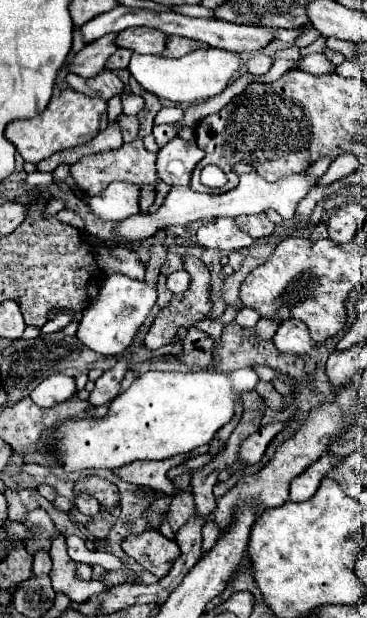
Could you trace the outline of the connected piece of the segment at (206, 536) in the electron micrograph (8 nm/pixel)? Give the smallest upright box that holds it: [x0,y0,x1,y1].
[203,522,219,552]

